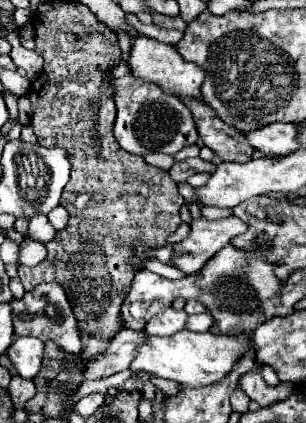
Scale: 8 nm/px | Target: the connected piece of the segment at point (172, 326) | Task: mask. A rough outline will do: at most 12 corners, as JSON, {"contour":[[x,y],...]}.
{"contour":[[169,306],[149,320],[145,332],[171,336],[185,328],[187,314]]}

